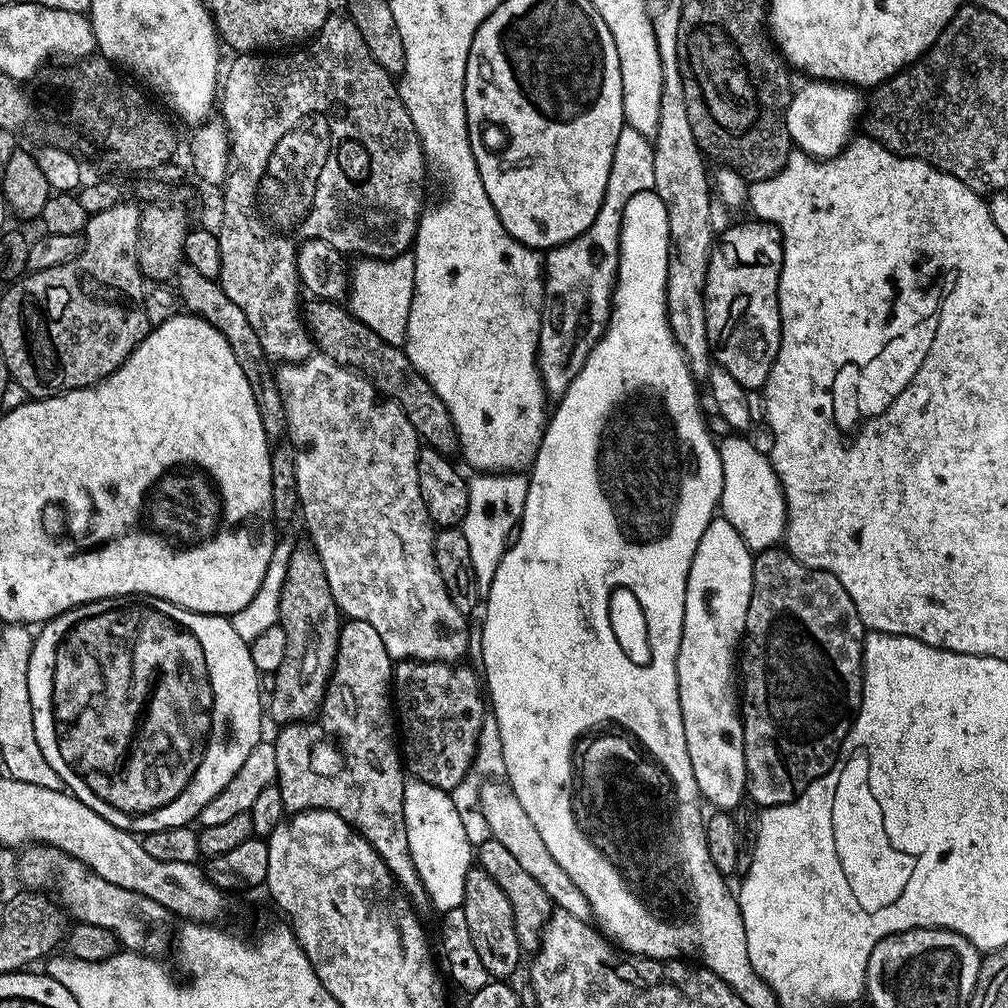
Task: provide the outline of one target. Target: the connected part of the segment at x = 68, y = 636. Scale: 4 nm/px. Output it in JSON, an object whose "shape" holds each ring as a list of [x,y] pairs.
{"shape":[[[115,596],[109,600],[95,600],[58,614],[35,633],[30,654],[28,685],[30,706],[34,710],[34,738],[46,754],[46,762],[58,770],[64,788],[76,796],[90,810],[102,814],[106,822],[133,834],[147,834],[183,824],[191,825],[200,812],[242,770],[242,762],[250,750],[260,743],[261,673],[257,672],[250,644],[238,636],[231,619],[211,616],[205,612],[191,612],[157,596]]]}

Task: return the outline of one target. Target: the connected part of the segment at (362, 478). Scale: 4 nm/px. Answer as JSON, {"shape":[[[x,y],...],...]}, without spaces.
{"shape":[[[313,354],[308,357],[302,364],[280,364],[275,369],[276,381],[280,387],[280,393],[284,399],[284,409],[286,410],[286,418],[288,419],[288,429],[290,435],[290,442],[296,450],[296,485],[298,486],[298,498],[300,499],[299,511],[304,512],[304,524],[308,527],[310,543],[315,548],[316,553],[322,558],[322,566],[326,570],[326,582],[330,582],[330,594],[334,594],[334,602],[339,606],[341,613],[347,619],[361,620],[362,622],[370,622],[370,626],[374,626],[374,630],[378,630],[378,635],[382,638],[382,643],[386,645],[386,654],[390,654],[393,661],[399,662],[401,660],[442,660],[445,662],[460,662],[469,655],[468,651],[468,634],[470,629],[469,621],[466,619],[465,613],[458,610],[458,606],[454,606],[454,602],[450,598],[450,594],[446,590],[446,586],[442,582],[442,574],[438,574],[438,566],[434,562],[434,542],[436,541],[436,532],[430,517],[426,514],[426,502],[422,502],[422,490],[418,490],[418,454],[422,447],[422,441],[417,436],[414,426],[410,422],[410,418],[406,418],[403,410],[397,406],[394,401],[389,400],[380,395],[373,386],[372,381],[358,372],[353,372],[350,368],[343,368],[334,358],[325,356],[323,354]]]}

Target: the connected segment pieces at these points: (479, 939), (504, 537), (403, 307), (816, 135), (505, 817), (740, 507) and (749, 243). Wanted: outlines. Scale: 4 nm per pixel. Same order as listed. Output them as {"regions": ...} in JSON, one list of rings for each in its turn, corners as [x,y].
{"regions":[[[[474,866],[467,872],[463,887],[463,902],[461,908],[469,923],[470,938],[480,955],[482,966],[485,967],[491,979],[504,982],[511,979],[519,964],[522,949],[518,942],[517,930],[514,929],[513,907],[506,898],[502,888],[494,882],[490,874],[486,874],[479,866]]],[[[515,471],[507,474],[481,472],[473,477],[468,480],[468,505],[462,530],[466,534],[466,542],[470,545],[470,562],[474,562],[476,591],[486,594],[494,582],[494,574],[508,550],[510,537],[524,512],[528,476]]],[[[411,251],[398,254],[389,260],[377,260],[375,258],[360,258],[357,264],[350,268],[350,283],[346,297],[346,307],[353,316],[357,316],[378,338],[386,338],[386,342],[403,345],[406,334],[406,322],[410,318],[410,302],[414,298],[414,258]]],[[[812,80],[801,91],[792,94],[792,101],[786,110],[786,130],[793,145],[807,156],[818,160],[829,160],[831,156],[838,155],[848,145],[848,141],[853,139],[855,132],[852,131],[858,128],[858,121],[861,119],[859,95],[861,93],[855,87],[826,80]]],[[[485,783],[480,797],[480,805],[482,814],[486,814],[486,826],[490,826],[492,839],[502,842],[502,846],[506,846],[506,850],[510,850],[510,854],[514,854],[514,858],[518,858],[518,863],[533,876],[534,882],[538,882],[538,886],[542,886],[546,890],[553,905],[574,914],[574,918],[582,918],[586,922],[591,921],[593,919],[592,907],[586,894],[582,894],[582,890],[578,890],[578,886],[574,886],[570,874],[566,874],[566,870],[562,870],[562,866],[558,866],[558,862],[554,862],[550,850],[546,850],[546,842],[542,842],[542,834],[538,834],[538,830],[534,830],[534,822],[530,822],[526,810],[522,810],[514,793],[503,783]]],[[[728,435],[732,436],[726,437],[724,441],[721,439],[718,444],[722,458],[722,494],[718,512],[726,522],[730,522],[730,526],[734,526],[734,530],[738,530],[738,534],[742,538],[742,542],[746,542],[749,552],[753,554],[764,552],[767,548],[777,547],[786,536],[788,511],[784,501],[784,491],[771,459],[765,453],[763,456],[750,441],[744,440],[748,438],[743,435]]],[[[733,223],[715,237],[706,270],[704,309],[710,352],[715,363],[724,368],[726,374],[730,374],[730,378],[734,378],[734,382],[738,382],[743,388],[760,390],[768,380],[780,349],[778,282],[780,267],[784,261],[784,241],[780,238],[780,231],[773,224],[751,223]]]]}

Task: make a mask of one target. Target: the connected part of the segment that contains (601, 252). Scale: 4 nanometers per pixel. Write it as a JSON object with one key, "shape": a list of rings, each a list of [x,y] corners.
{"shape":[[[625,127],[618,134],[618,143],[614,145],[614,162],[610,162],[610,178],[606,182],[606,194],[602,206],[582,234],[557,248],[547,249],[543,257],[544,266],[544,305],[540,311],[540,337],[536,351],[536,364],[540,367],[540,377],[544,391],[549,397],[559,398],[574,382],[578,370],[586,362],[590,350],[600,341],[600,335],[608,324],[608,314],[612,310],[612,289],[616,287],[616,271],[620,261],[620,227],[626,202],[634,194],[650,192],[654,189],[654,146],[649,137],[638,134],[638,130]]]}

